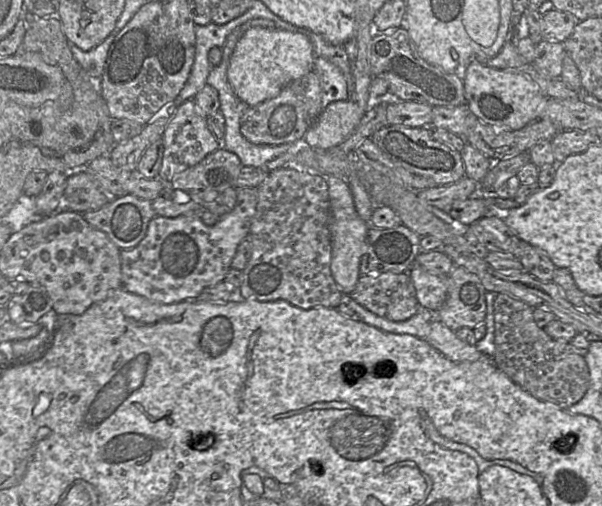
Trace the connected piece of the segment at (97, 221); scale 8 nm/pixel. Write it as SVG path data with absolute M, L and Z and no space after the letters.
M132 194L111 197L101 208L83 214L95 229L104 232L120 249L132 249L146 235L149 221L157 216L149 200Z

